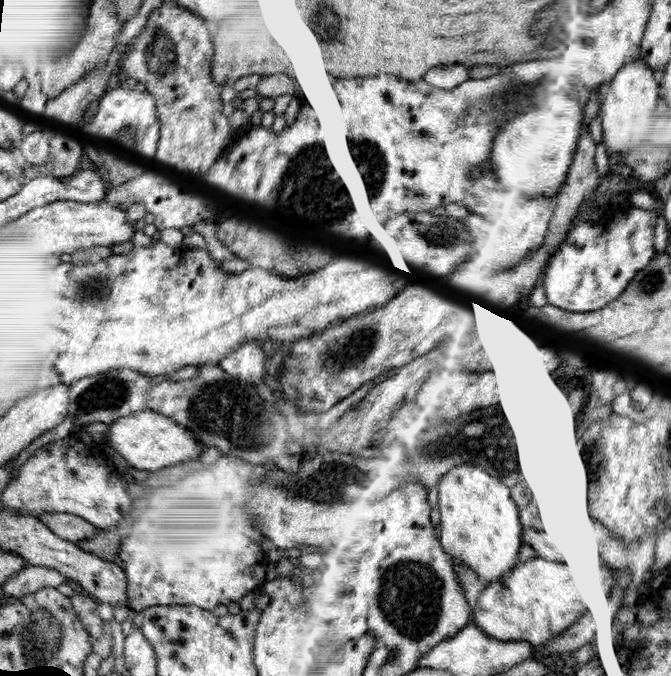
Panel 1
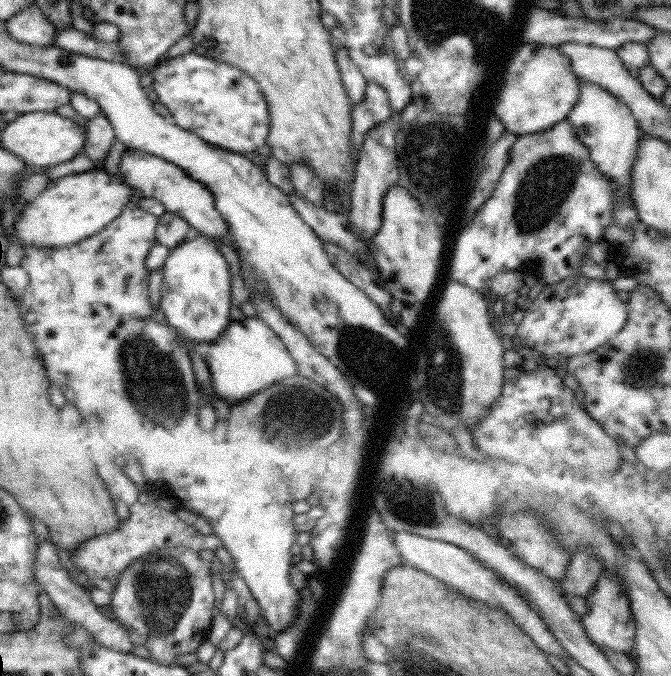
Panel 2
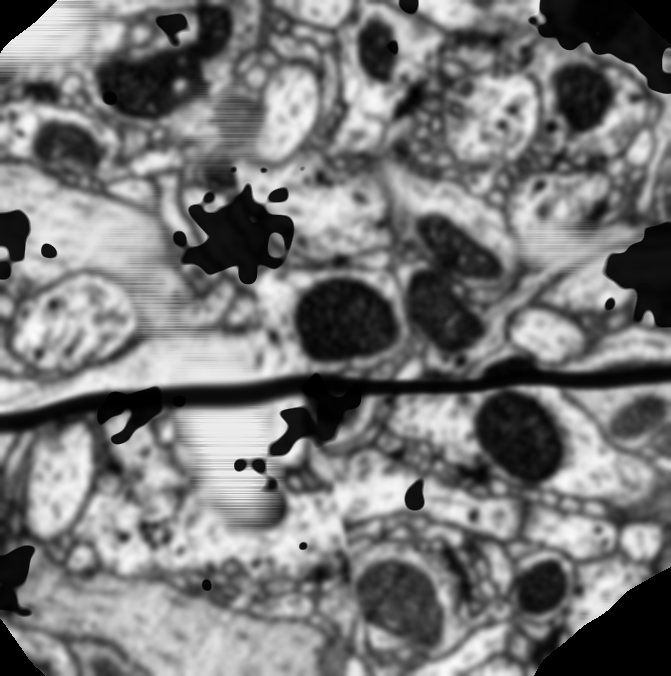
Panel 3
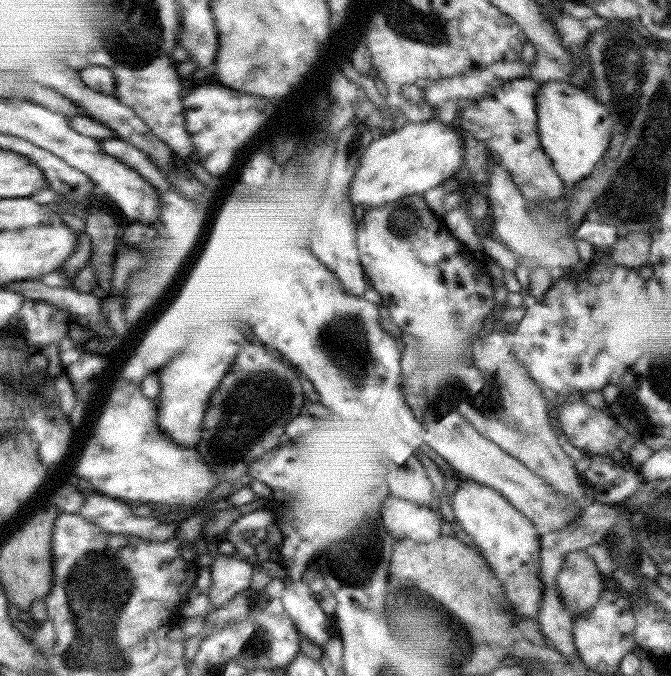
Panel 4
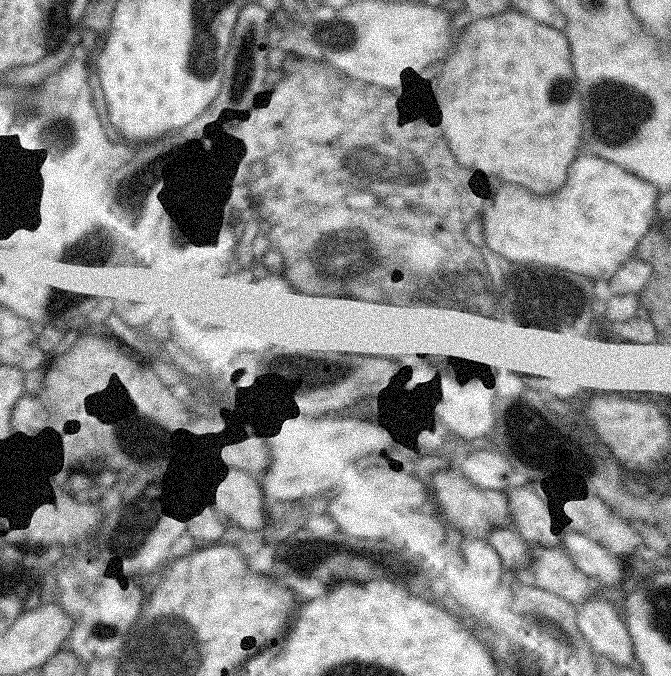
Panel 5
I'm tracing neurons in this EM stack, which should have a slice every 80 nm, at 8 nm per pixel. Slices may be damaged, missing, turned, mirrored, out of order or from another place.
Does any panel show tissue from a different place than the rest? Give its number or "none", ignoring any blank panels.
5

